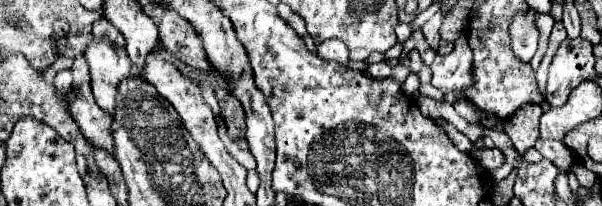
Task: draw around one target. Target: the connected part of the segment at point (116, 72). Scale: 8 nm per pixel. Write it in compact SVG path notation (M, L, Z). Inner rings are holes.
M91 35L91 43L83 51L83 57L89 65L91 89L95 101L107 113L115 113L115 93L117 85L131 75L129 57L123 47L113 45L107 37Z

